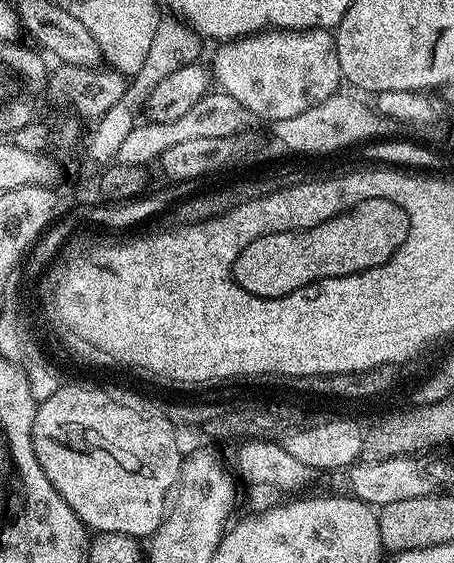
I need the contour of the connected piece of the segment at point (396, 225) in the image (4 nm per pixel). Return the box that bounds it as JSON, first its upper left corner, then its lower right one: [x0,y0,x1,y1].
[232,198,408,298]

